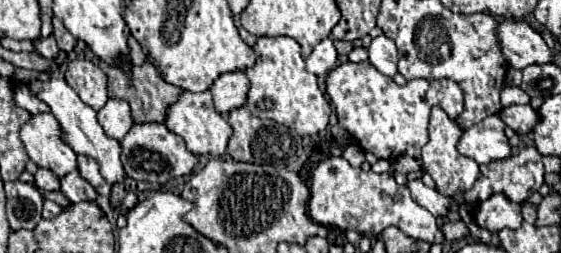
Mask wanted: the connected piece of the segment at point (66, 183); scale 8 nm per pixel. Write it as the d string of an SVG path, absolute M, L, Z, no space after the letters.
M78 171L68 173L66 177L60 179L62 193L70 199L70 203L80 203L80 201L94 201L97 198L97 192L94 187L80 177Z

